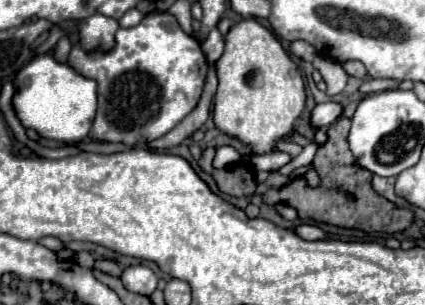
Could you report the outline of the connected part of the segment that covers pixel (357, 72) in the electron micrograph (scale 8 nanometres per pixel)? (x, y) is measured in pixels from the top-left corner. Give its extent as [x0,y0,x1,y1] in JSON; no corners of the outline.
[343,61,367,79]

